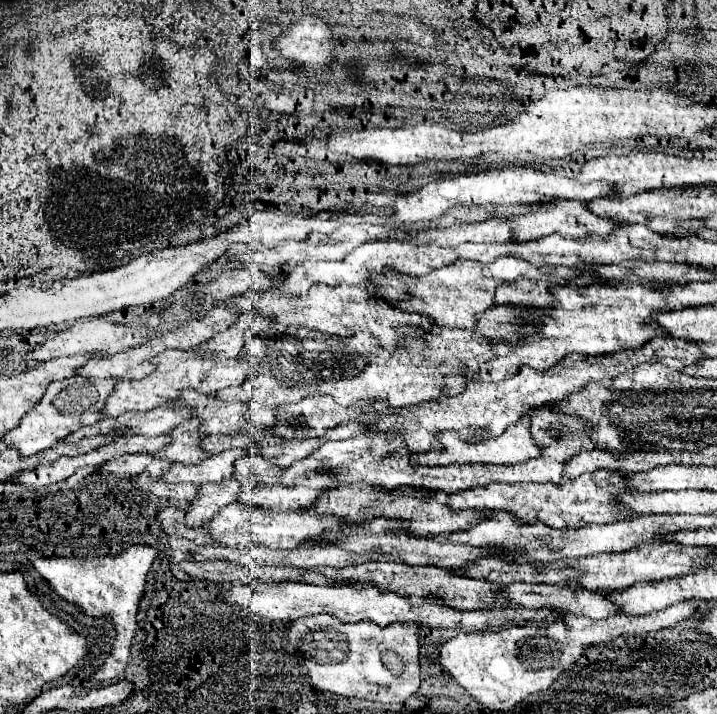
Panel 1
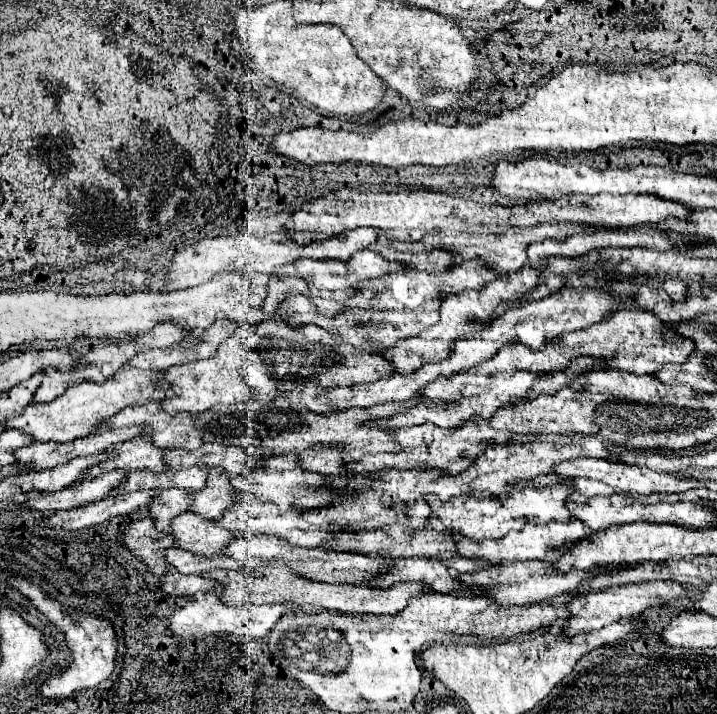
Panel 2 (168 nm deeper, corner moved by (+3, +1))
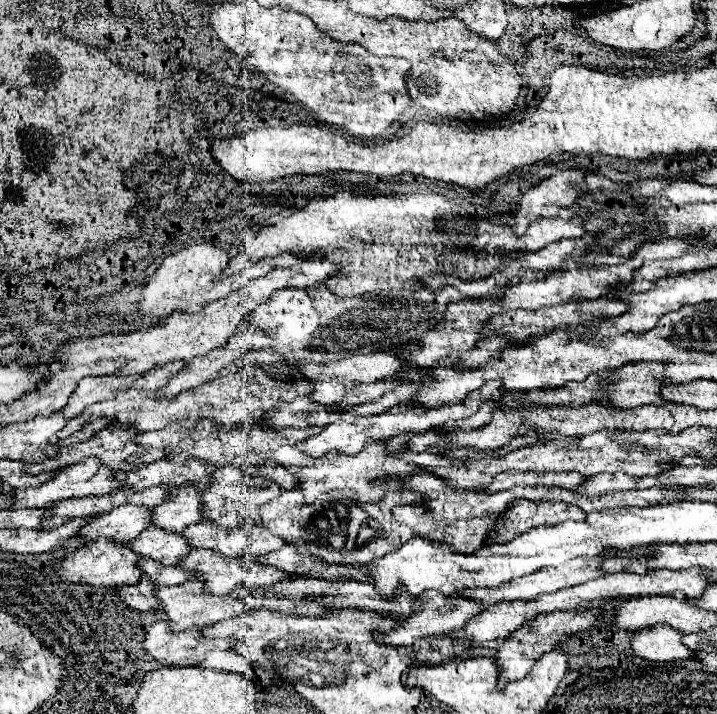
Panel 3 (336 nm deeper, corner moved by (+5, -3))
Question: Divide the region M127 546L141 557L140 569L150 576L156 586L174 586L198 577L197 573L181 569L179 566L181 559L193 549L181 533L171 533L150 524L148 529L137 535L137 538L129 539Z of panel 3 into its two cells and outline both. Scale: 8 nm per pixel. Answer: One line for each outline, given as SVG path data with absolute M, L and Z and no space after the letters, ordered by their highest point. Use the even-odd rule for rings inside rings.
M149 525L137 538L129 539L129 549L139 557L153 558L161 565L179 565L182 558L193 549L181 533L171 533Z
M141 557L139 565L156 586L174 586L198 577L197 573L181 569L179 565L161 565L159 561L153 561L153 558Z

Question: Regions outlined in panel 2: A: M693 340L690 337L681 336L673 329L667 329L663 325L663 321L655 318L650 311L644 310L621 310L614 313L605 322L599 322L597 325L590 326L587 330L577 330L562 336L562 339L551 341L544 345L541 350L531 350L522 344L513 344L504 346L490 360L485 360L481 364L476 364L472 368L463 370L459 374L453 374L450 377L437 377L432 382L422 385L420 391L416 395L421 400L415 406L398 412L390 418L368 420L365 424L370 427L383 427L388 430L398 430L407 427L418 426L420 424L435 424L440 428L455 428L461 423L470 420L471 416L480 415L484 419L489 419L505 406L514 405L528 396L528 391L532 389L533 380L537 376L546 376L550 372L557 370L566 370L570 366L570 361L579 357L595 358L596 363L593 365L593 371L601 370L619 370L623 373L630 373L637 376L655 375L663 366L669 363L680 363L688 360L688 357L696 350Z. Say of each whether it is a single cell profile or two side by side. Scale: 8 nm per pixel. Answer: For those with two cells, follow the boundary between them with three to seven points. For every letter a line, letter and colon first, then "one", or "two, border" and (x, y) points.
A: one

